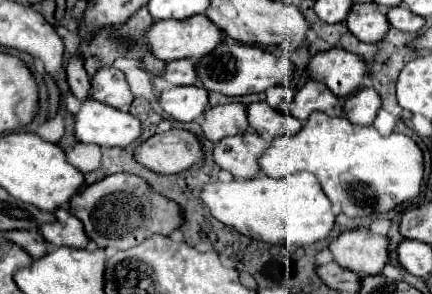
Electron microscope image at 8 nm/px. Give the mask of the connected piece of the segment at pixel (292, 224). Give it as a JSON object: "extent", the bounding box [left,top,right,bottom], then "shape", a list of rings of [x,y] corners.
{"extent":[201,172,335,246],"shape":[[[297,172],[287,178],[259,176],[253,180],[213,182],[203,188],[201,200],[219,222],[249,238],[271,244],[311,246],[325,240],[335,226],[331,200],[321,190],[319,180],[309,172]]]}

